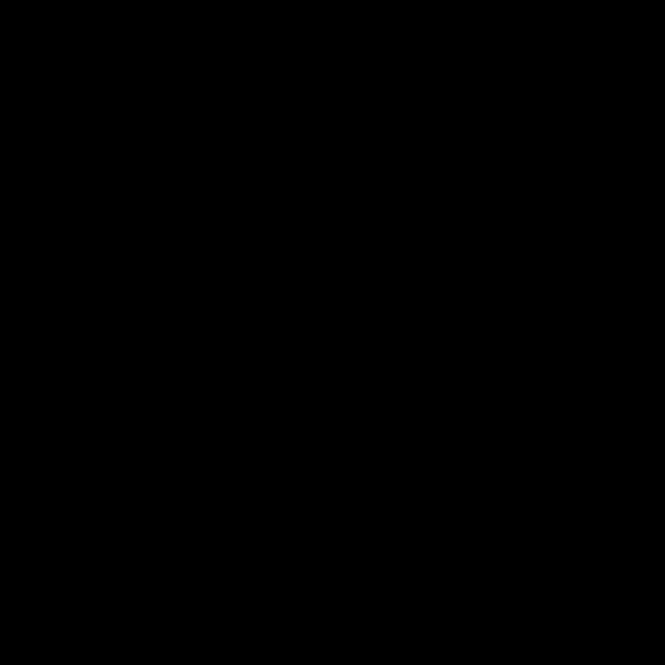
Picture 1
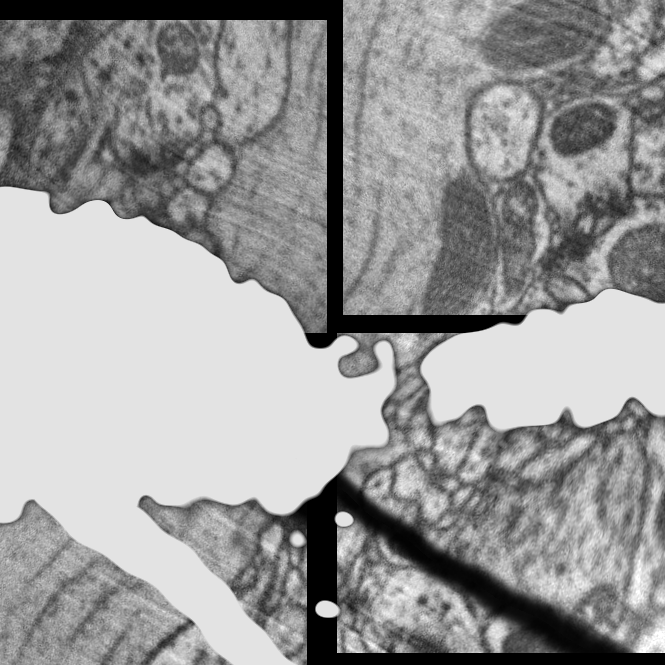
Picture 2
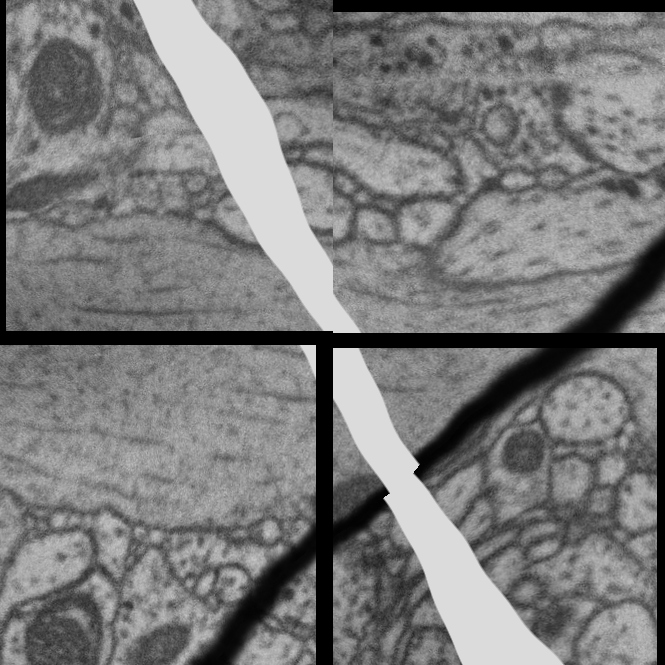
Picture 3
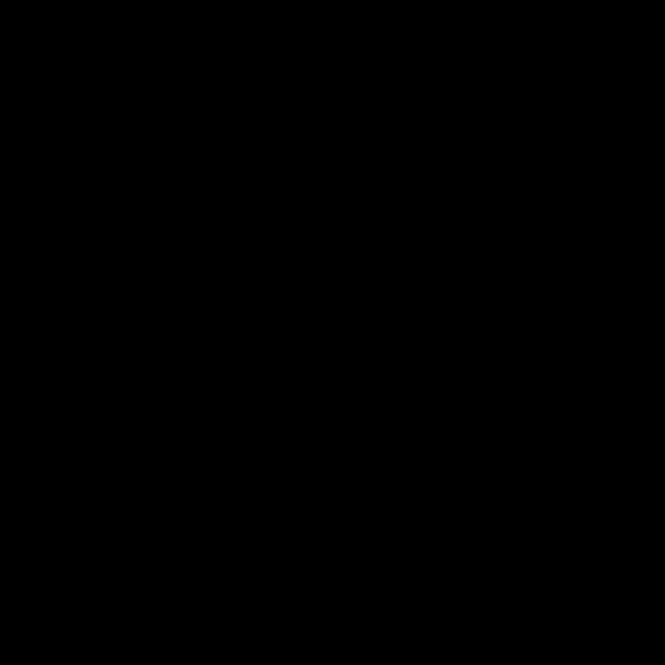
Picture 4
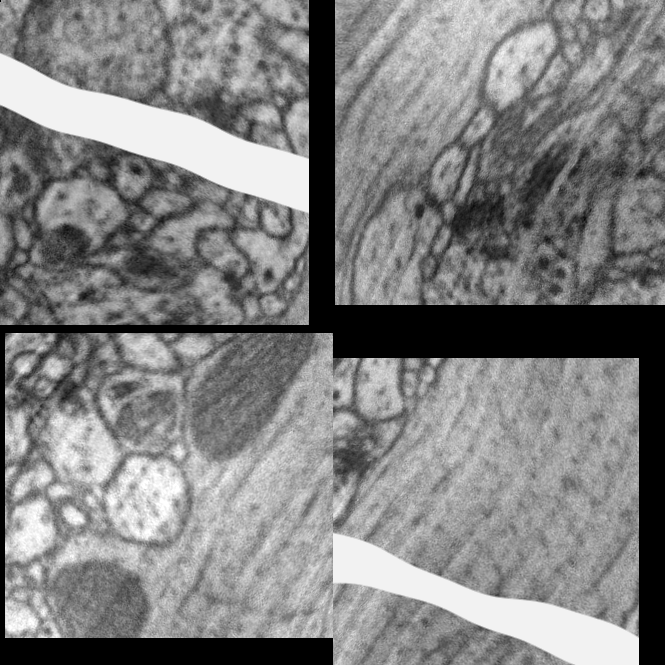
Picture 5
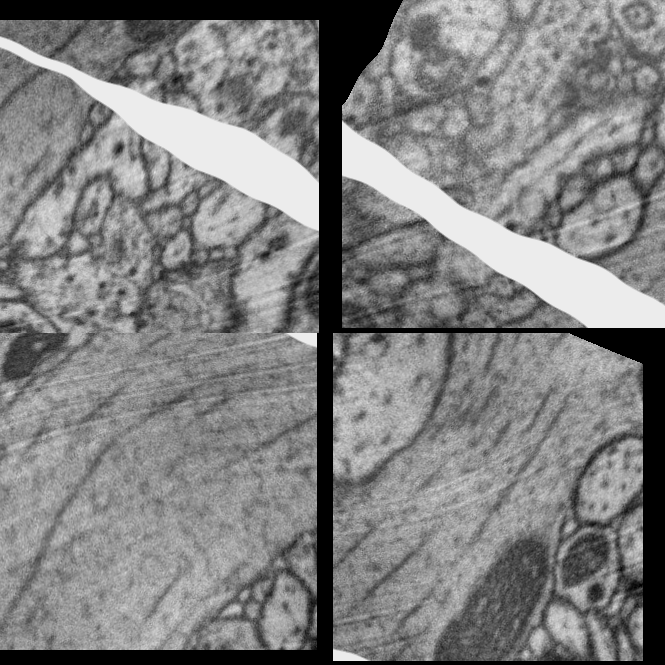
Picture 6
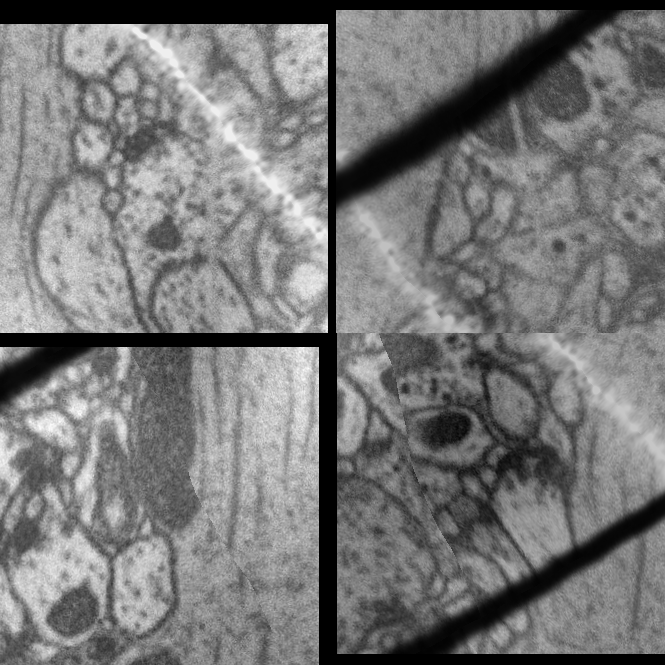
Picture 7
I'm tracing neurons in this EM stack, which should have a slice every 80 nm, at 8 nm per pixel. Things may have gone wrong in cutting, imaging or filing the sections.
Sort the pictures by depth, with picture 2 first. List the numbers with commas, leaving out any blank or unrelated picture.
2, 7, 5, 6, 3

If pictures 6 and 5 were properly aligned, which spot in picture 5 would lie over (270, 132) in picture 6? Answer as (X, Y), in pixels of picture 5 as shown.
(85, 232)

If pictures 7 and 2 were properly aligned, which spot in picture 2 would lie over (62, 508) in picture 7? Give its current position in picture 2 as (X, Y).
(561, 222)

